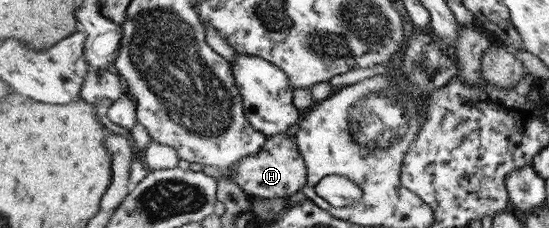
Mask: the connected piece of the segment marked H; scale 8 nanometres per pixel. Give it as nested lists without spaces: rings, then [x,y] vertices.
[[[280,133],[272,135],[256,154],[243,158],[229,170],[230,180],[238,184],[250,200],[254,198],[285,198],[298,192],[308,180],[305,160],[297,147],[294,134]]]

